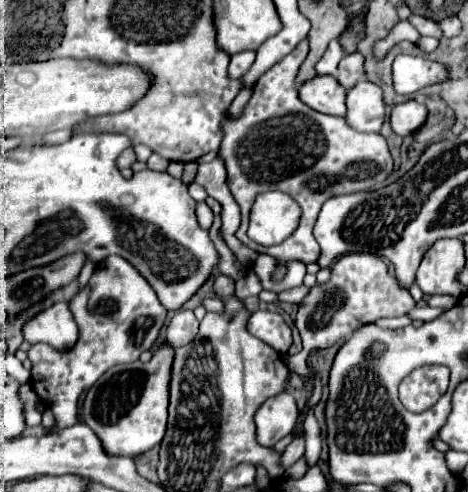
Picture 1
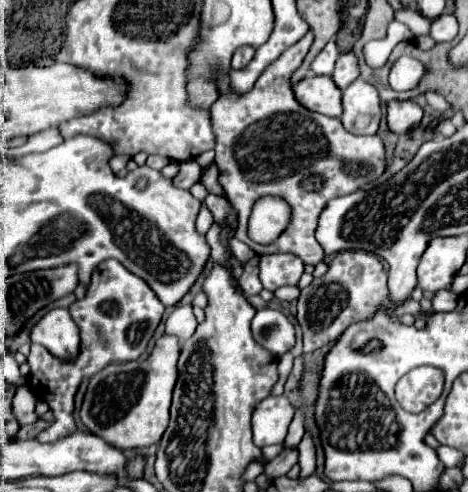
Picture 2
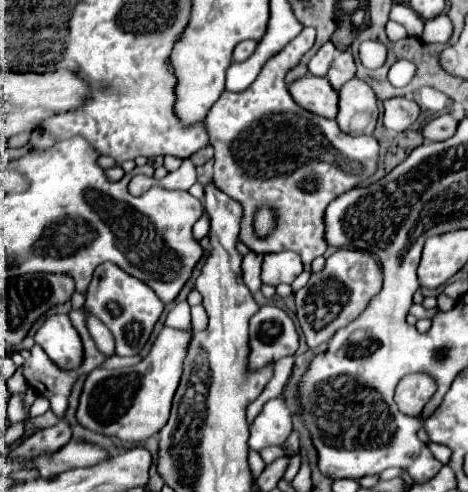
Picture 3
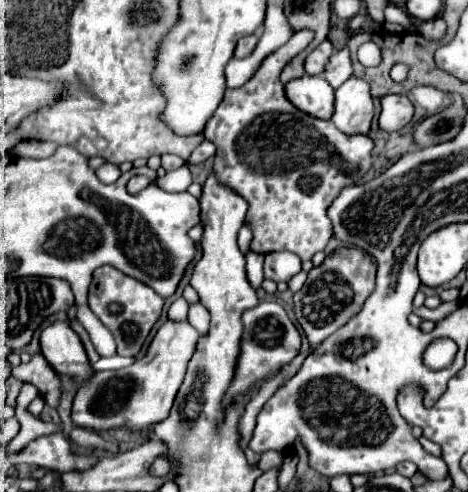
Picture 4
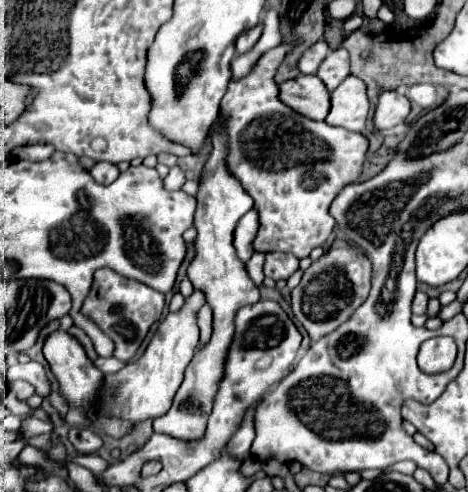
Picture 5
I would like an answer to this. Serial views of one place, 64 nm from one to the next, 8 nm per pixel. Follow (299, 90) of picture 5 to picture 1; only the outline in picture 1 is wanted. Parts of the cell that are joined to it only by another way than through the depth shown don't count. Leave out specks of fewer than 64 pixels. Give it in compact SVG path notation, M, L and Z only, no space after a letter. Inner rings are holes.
M316 76L302 84L300 100L322 114L346 116L346 88L334 76Z

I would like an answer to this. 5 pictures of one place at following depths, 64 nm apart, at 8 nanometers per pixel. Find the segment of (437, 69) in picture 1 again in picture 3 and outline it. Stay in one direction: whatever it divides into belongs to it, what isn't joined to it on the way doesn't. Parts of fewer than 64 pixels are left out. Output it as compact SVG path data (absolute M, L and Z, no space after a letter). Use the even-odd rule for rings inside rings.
M398 60L398 62L390 68L388 80L390 80L392 86L404 88L406 84L410 84L410 80L414 78L414 74L416 74L416 64L412 64L410 60Z

